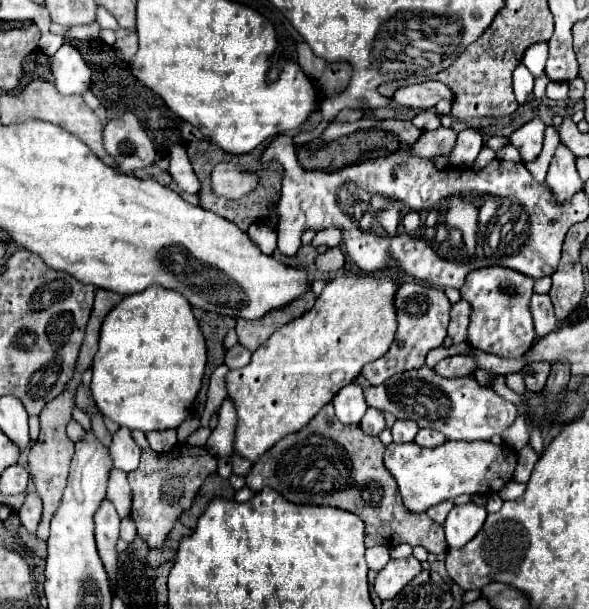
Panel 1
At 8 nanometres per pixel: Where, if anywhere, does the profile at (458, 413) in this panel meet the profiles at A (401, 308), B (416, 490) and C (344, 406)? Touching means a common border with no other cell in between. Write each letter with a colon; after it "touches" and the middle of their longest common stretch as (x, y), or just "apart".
A: touches (396, 373)
B: touches (468, 440)
C: touches (365, 398)

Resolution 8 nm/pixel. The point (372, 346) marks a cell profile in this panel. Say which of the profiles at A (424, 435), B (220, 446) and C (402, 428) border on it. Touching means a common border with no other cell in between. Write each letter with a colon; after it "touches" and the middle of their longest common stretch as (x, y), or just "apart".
A: apart
B: touches (236, 421)
C: apart

